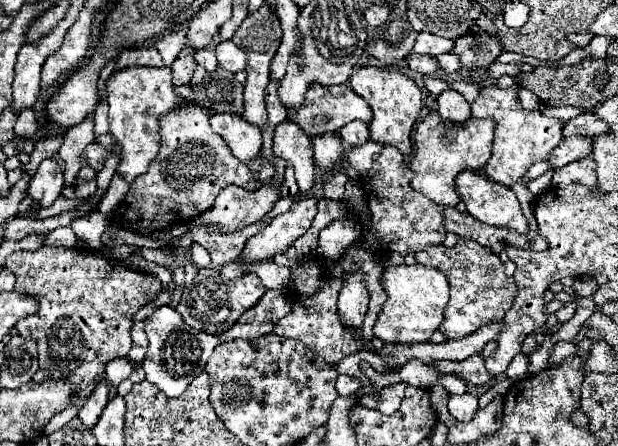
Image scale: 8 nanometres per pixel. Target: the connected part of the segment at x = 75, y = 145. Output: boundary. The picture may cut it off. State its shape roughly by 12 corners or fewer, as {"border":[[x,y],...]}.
{"border":[[93,117],[65,133],[59,155],[65,161],[65,185],[81,169],[79,155],[93,143]]}

